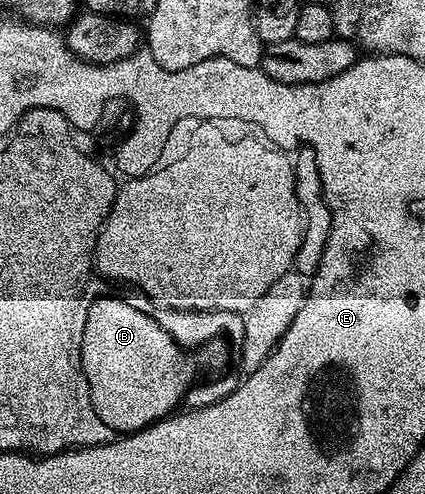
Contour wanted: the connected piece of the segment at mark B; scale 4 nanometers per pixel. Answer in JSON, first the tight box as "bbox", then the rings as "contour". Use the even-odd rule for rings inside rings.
{"bbox":[79,265,225,437],"contour":[[[87,265],[85,279],[81,285],[81,297],[85,301],[85,321],[79,339],[79,351],[81,351],[79,365],[85,367],[83,375],[89,377],[91,383],[91,387],[87,387],[87,391],[91,391],[87,395],[91,415],[107,413],[107,419],[113,421],[113,427],[119,429],[119,437],[132,435],[134,431],[142,431],[157,420],[176,412],[177,402],[181,403],[186,398],[190,387],[204,376],[201,374],[225,355],[225,347],[217,337],[194,341],[181,340],[178,330],[165,317],[165,308],[157,306],[140,293],[137,293],[137,303],[141,303],[141,307],[135,305],[133,301],[129,305],[125,303],[119,305],[117,298],[121,294],[122,292],[118,290],[113,295],[109,295],[109,291],[105,291],[105,287],[101,287],[101,283],[97,283],[93,275],[89,275],[89,265]]]}

